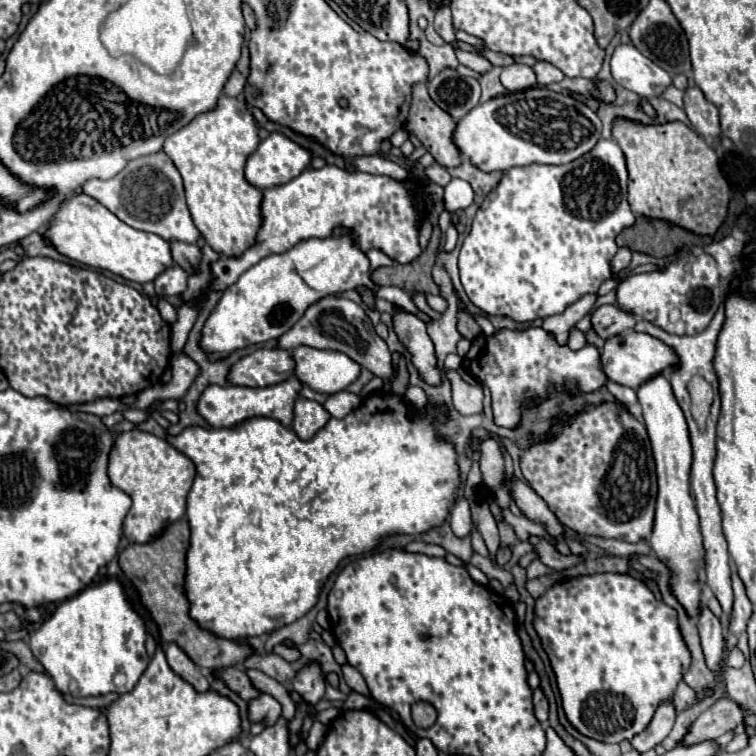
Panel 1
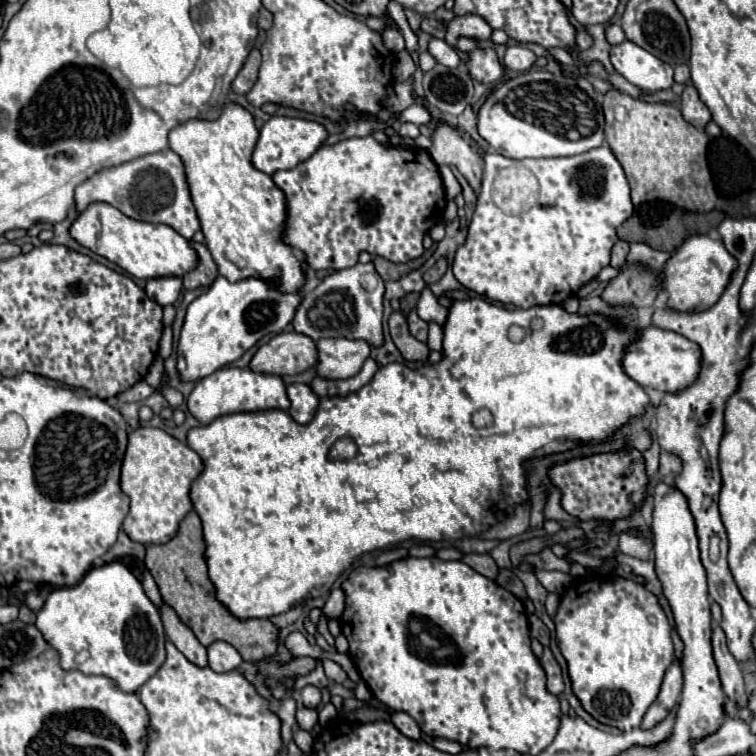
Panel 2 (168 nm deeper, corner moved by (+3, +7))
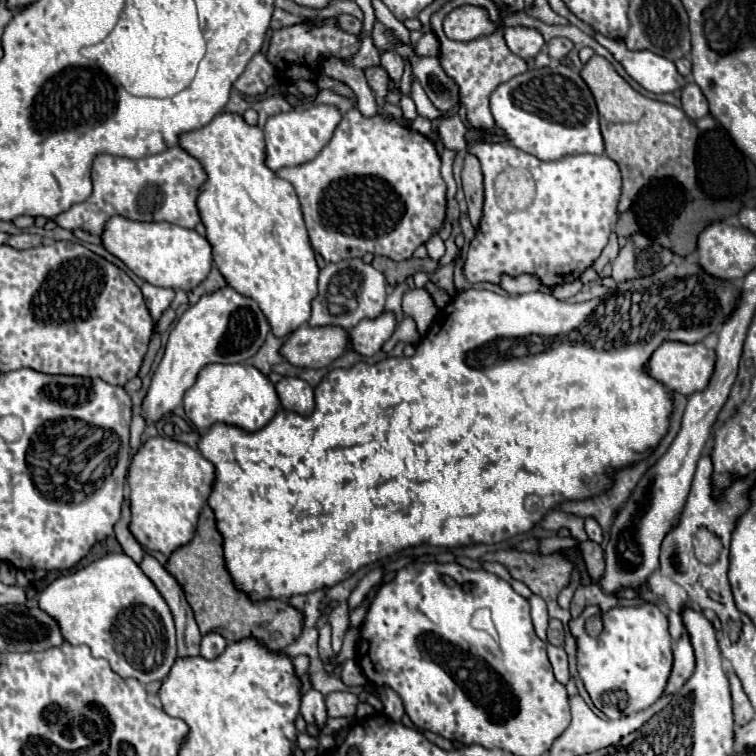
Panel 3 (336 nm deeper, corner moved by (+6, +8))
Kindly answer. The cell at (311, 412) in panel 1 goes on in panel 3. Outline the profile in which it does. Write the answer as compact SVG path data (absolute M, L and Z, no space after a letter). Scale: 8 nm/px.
M283 378L275 384L281 406L299 416L309 416L315 408L313 388L301 378Z

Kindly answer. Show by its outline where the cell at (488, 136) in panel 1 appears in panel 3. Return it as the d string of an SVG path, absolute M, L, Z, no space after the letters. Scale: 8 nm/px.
M555 64L555 72L551 68L535 68L511 78L509 82L499 84L499 88L495 88L495 92L489 98L489 108L495 124L507 134L509 144L527 154L533 154L539 160L561 160L565 156L603 152L603 138L599 130L595 98L581 74L563 64Z

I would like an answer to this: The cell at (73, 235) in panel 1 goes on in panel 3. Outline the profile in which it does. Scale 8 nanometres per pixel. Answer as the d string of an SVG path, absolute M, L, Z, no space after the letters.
M111 216L101 234L103 248L117 256L133 274L149 284L165 288L195 288L211 268L211 246L205 236L169 222L135 222L123 216Z

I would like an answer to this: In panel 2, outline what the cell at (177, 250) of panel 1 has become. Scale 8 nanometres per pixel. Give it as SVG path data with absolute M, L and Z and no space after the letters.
M194 243L194 249L198 251L200 265L194 271L190 271L188 275L182 277L182 283L184 283L186 291L198 289L198 287L206 287L206 285L210 285L218 277L218 267L216 267L210 251L202 243Z

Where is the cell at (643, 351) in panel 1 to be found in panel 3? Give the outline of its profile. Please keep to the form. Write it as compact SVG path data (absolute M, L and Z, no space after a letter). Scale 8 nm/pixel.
M665 340L645 364L651 378L661 382L671 392L679 392L685 396L691 396L693 392L699 392L709 384L713 366L715 366L715 352L707 350L701 342L683 344L683 342L673 342L673 340Z

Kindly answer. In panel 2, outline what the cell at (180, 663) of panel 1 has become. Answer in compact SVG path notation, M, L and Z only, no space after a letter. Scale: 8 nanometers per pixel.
M162 601L162 607L160 607L160 613L162 613L162 621L164 621L164 627L166 627L166 635L168 639L190 659L194 661L196 665L202 665L206 667L208 665L208 659L206 659L206 647L196 639L196 635L192 633L192 629L188 625L184 625L180 621L180 617L176 615L176 611L166 605Z

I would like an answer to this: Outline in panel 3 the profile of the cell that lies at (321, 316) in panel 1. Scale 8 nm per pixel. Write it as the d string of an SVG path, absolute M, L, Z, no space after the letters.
M361 258L327 264L319 274L319 292L311 304L311 318L307 324L313 328L315 326L339 326L343 330L349 330L359 320L371 320L371 316L379 316L379 312L383 312L383 306L385 306L385 296L387 296L385 276L379 270L375 270L371 264L363 264Z

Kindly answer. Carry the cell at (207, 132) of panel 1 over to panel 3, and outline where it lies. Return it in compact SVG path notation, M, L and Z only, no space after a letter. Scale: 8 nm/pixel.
M223 112L201 130L183 132L179 146L197 158L207 174L197 208L207 228L205 238L213 248L213 264L231 288L261 306L275 336L291 334L311 316L319 268L293 186L275 176L263 162L261 128L247 124L241 114Z

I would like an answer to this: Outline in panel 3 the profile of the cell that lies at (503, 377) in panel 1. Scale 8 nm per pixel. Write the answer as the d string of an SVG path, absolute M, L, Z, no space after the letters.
M681 260L681 264L669 264L665 266L661 272L653 274L653 276L647 276L647 278L639 278L639 280L633 280L633 282L625 282L625 284L617 284L617 288L609 294L609 296L603 296L603 298L595 298L595 300L589 300L589 302L583 302L583 304L567 304L567 302L561 302L557 300L553 294L545 294L545 292L529 292L525 294L519 294L516 296L499 296L495 292L489 292L489 290L465 290L457 296L451 298L451 302L439 310L433 326L429 328L427 336L421 340L421 344L417 344L417 354L411 356L411 358L385 358L377 364L365 364L365 362L359 362L355 364L353 368L349 370L331 370L323 382L315 388L315 412L309 416L309 418L297 418L297 416L287 416L287 410L277 410L277 414L273 416L273 420L263 426L261 430L257 432L247 432L239 426L231 426L231 424L213 424L207 432L203 432L199 436L199 442L197 442L197 448L199 452L209 460L213 462L215 466L215 480L211 484L211 494L209 494L209 508L215 512L215 522L219 524L219 534L223 536L223 558L225 558L225 568L235 584L235 588L239 588L239 592L245 592L247 596L251 596L251 600L259 602L259 600L267 600L267 598L273 598L273 600L287 600L291 596L297 596L297 594L309 594L309 592L315 592L315 590L323 590L323 588L331 588L335 584L339 584L341 580L347 580L353 572L357 572L361 566L365 564L371 564L379 558L385 558L385 556L391 556L403 548L409 548L409 546L417 546L417 544L425 544L429 542L431 546L445 546L445 548L453 548L453 546L465 546L465 544L473 544L473 542L479 542L479 544L497 544L501 540L507 540L515 534L521 534L521 532L527 532L533 528L533 524L537 524L553 506L557 506L559 502L563 500L577 500L577 498L585 498L585 496L591 496L591 494L599 494L603 488L607 488L611 484L609 480L609 474L615 472L617 468L623 468L623 466L629 466L629 464L635 464L639 460L645 460L653 450L655 446L659 444L659 440L665 436L667 428L669 428L669 414L671 414L671 394L665 390L663 384L659 384L657 380L653 380L647 370L643 368L643 362L649 360L649 356L653 354L653 350L663 342L663 340L679 340L679 342L687 342L687 344L693 344L693 342L701 342L707 334L715 332L717 330L717 324L725 322L727 316L733 312L733 308L737 306L737 298L739 298L739 288L733 288L729 282L723 282L723 280L717 280L709 274L703 272L703 268L697 264L697 262L689 262L689 260Z

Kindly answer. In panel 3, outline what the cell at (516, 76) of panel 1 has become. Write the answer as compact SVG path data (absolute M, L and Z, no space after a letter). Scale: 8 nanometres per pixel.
M507 28L505 30L505 42L515 52L515 56L529 60L535 58L537 52L543 48L543 38L539 32L531 28Z

